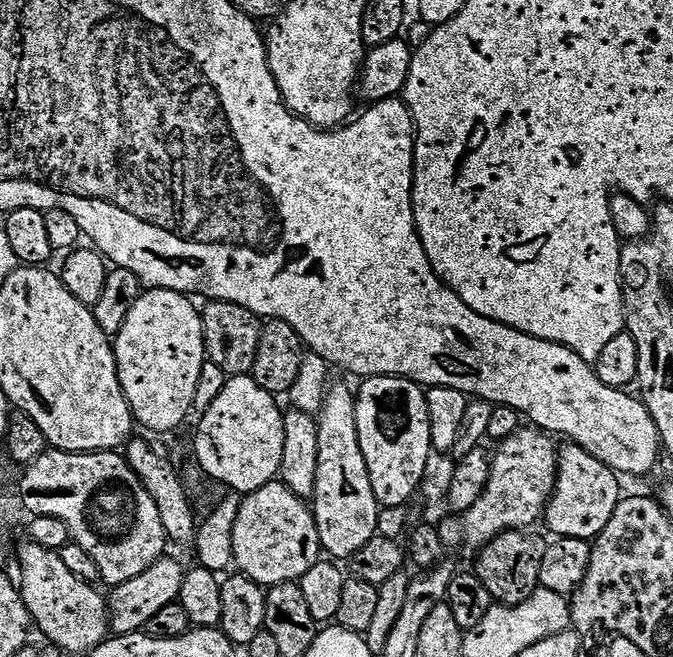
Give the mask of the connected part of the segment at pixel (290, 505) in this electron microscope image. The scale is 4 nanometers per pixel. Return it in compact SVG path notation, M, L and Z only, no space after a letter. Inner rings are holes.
M270 483L243 497L233 534L235 567L267 586L303 581L304 575L317 567L316 559L322 556L320 529L313 509L307 508L295 491L276 487Z

